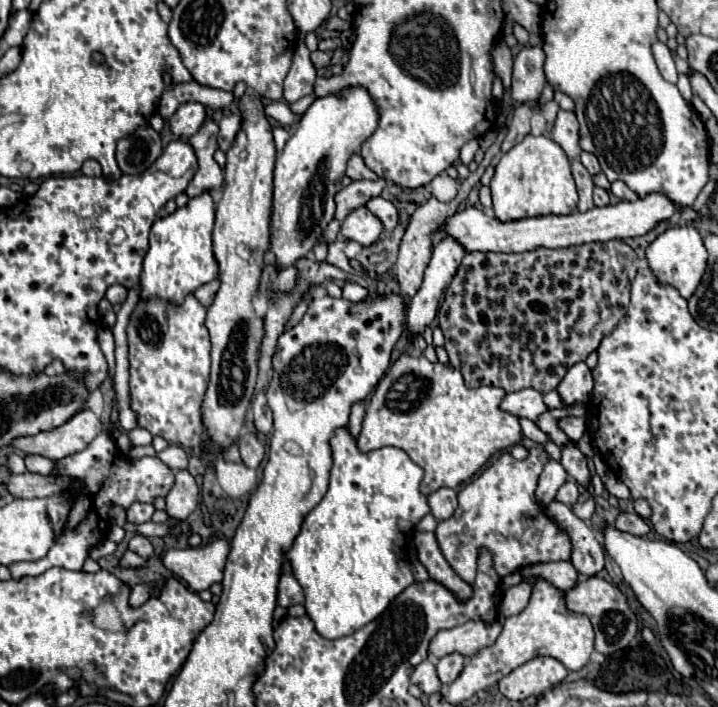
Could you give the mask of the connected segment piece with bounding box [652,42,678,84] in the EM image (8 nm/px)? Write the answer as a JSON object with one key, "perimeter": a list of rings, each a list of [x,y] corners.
{"perimeter":[[[654,42],[652,44],[652,54],[654,54],[654,60],[658,64],[658,70],[660,74],[668,80],[668,82],[674,82],[678,80],[678,72],[676,72],[676,66],[674,66],[674,60],[670,56],[670,50],[664,42]]]}

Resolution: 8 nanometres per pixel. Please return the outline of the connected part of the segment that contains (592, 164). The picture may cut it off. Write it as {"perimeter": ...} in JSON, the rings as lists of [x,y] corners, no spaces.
{"perimeter":[[[582,152],[582,154],[580,154],[580,162],[586,166],[586,170],[588,170],[592,176],[600,174],[600,164],[598,164],[598,160],[594,158],[594,154],[590,154],[590,152]]]}

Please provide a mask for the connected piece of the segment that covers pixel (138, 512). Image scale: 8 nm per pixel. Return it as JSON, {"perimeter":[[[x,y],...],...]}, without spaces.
{"perimeter":[[[136,502],[128,508],[128,514],[126,514],[126,520],[132,522],[132,524],[142,524],[142,522],[148,522],[154,514],[154,506],[152,504],[142,504],[142,502]]]}

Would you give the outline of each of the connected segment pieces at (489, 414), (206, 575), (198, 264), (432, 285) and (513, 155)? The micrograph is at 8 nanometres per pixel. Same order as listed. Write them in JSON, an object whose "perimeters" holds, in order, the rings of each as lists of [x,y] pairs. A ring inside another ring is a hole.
{"perimeters":[[[[400,356],[378,382],[366,408],[362,432],[356,440],[360,452],[372,452],[382,446],[402,448],[422,470],[422,494],[448,486],[458,488],[472,478],[496,450],[506,450],[520,442],[518,418],[498,408],[504,398],[502,388],[468,388],[464,378],[452,366],[432,364],[424,356]]],[[[218,538],[198,548],[170,548],[160,560],[174,576],[186,580],[194,592],[202,592],[214,582],[222,582],[228,552],[230,542]]],[[[210,192],[194,196],[186,206],[174,214],[160,218],[150,232],[150,248],[144,258],[140,274],[142,298],[158,296],[174,304],[182,304],[184,298],[198,286],[218,278],[218,262],[212,252],[212,228],[214,228],[214,200]]],[[[444,238],[434,248],[432,260],[424,272],[424,282],[408,306],[406,324],[410,340],[424,334],[424,328],[434,322],[440,296],[452,282],[462,258],[464,258],[462,246],[458,246],[458,242],[450,242],[450,238]]],[[[528,134],[520,144],[516,144],[510,152],[506,152],[500,164],[496,166],[490,188],[496,218],[502,222],[546,214],[564,216],[576,212],[578,204],[570,160],[564,154],[564,150],[546,136]]]]}

